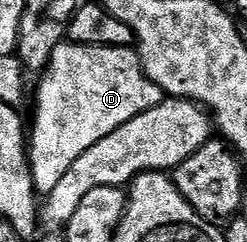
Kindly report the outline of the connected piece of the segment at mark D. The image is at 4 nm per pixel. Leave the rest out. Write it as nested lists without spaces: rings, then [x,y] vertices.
[[[59,45],[51,56],[51,64],[43,70],[39,81],[39,94],[35,97],[35,126],[29,129],[31,177],[35,180],[36,194],[46,195],[57,187],[61,175],[73,167],[73,163],[97,139],[105,139],[117,127],[129,123],[137,115],[157,107],[165,99],[164,91],[145,75],[139,54],[134,48],[118,49],[112,45]]]

